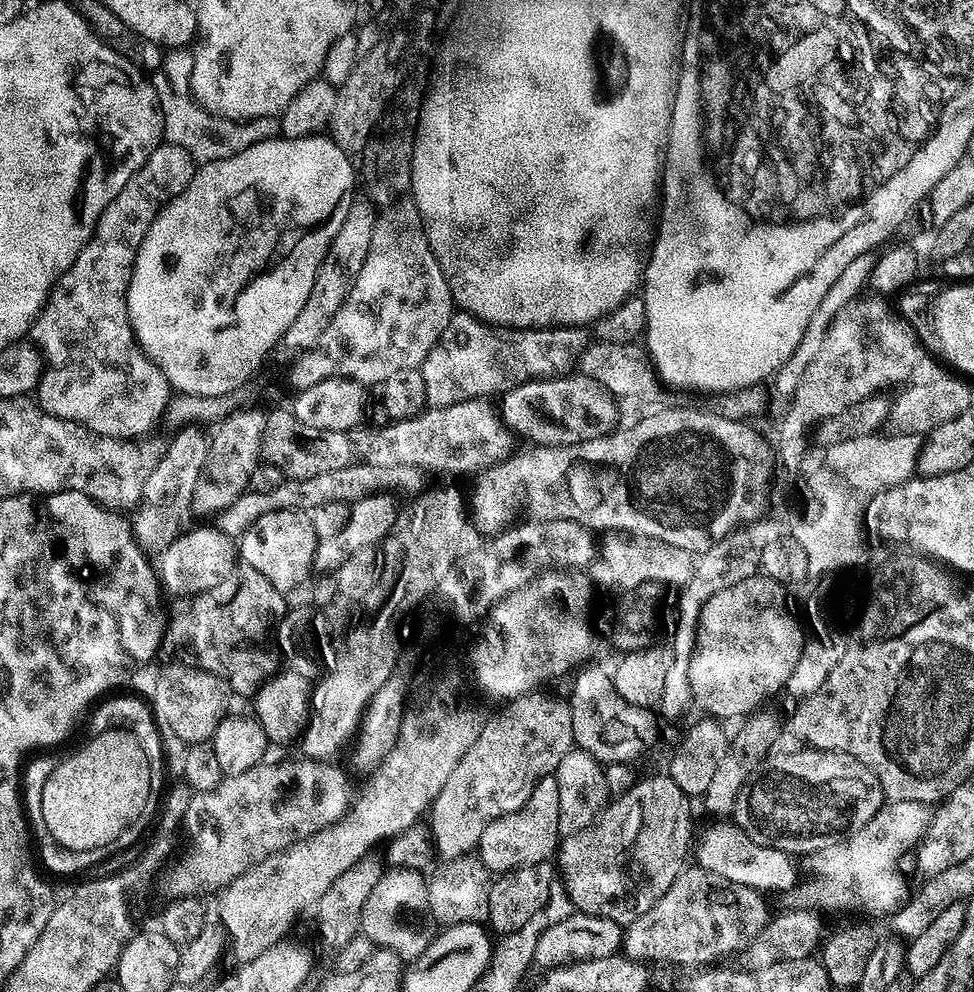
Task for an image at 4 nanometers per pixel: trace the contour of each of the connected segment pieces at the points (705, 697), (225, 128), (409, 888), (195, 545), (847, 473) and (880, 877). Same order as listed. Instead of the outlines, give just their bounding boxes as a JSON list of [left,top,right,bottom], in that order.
[[688,574,802,718],[159,47,278,162],[360,867,434,962],[158,526,238,598],[822,435,921,496],[812,800,934,916]]

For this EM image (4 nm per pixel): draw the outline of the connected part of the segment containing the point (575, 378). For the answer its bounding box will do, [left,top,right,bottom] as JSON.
[498,374,621,446]

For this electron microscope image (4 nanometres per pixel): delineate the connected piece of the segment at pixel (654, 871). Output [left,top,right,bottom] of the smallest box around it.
[558,774,692,922]

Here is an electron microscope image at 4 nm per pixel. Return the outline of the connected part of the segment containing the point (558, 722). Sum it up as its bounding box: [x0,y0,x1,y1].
[430,694,574,860]

